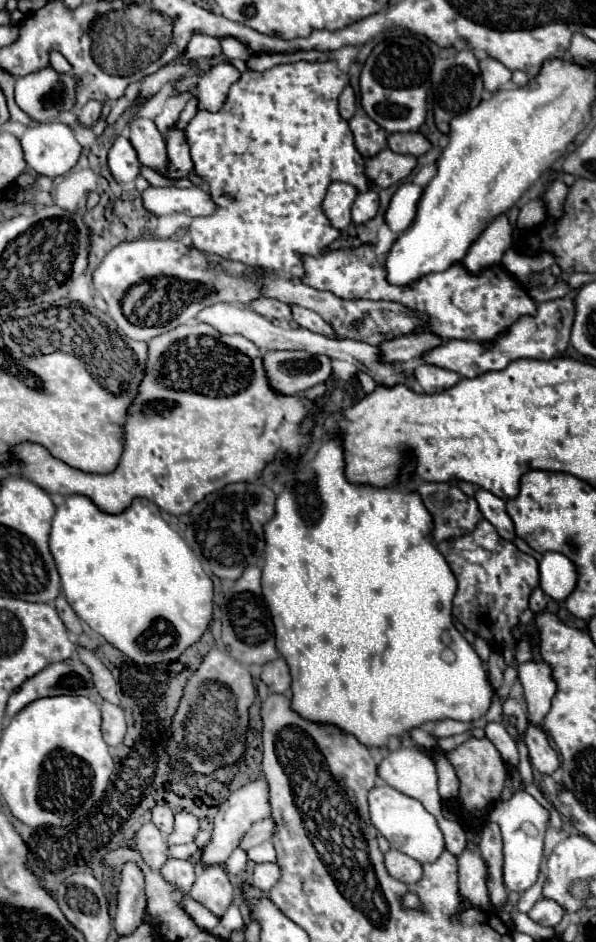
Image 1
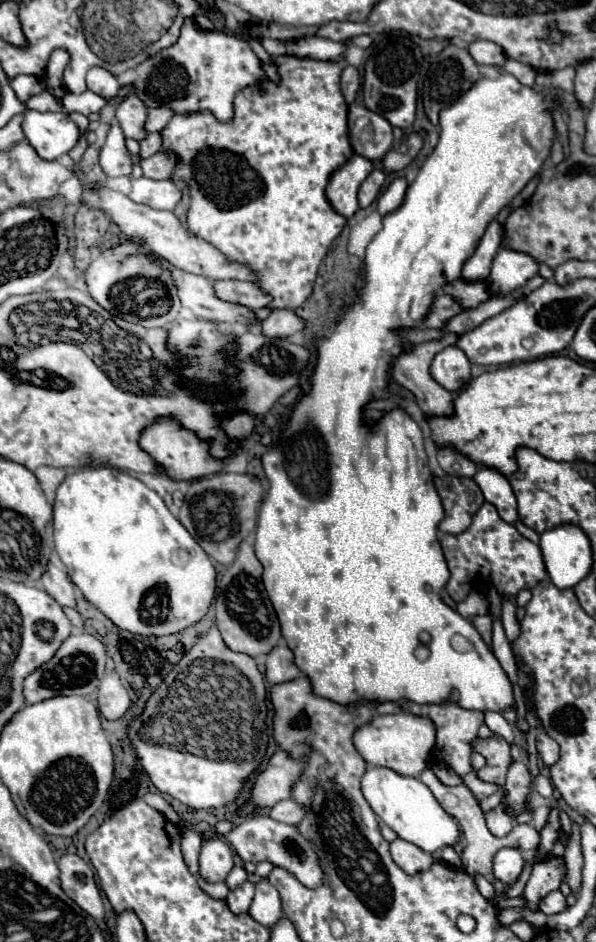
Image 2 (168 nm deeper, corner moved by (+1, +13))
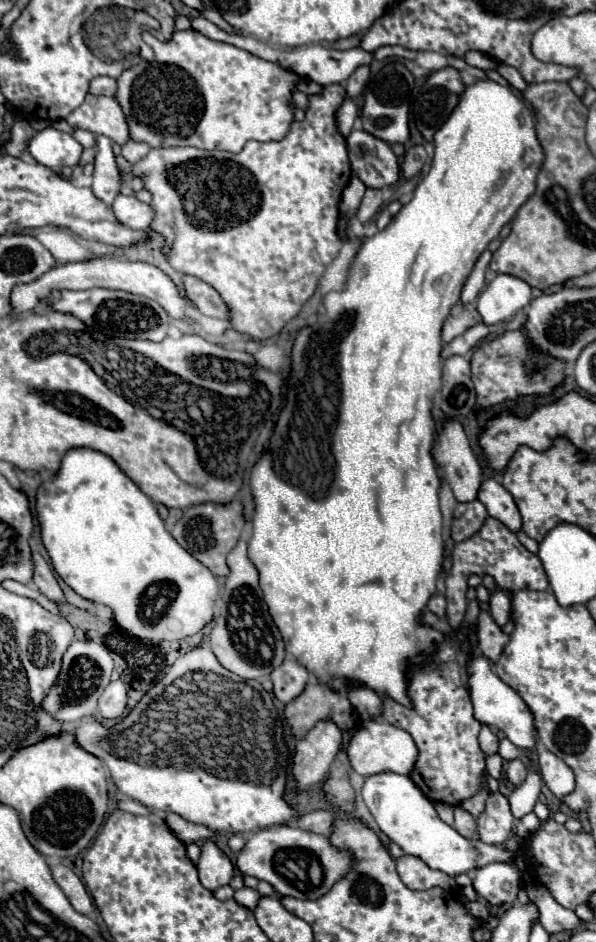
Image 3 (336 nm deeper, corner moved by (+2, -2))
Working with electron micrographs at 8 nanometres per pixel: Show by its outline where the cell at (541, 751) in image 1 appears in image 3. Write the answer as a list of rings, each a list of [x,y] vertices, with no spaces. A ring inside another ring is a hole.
[[[544,748],[538,750],[538,768],[540,768],[544,784],[558,798],[566,796],[576,786],[574,774],[568,768],[568,764]]]

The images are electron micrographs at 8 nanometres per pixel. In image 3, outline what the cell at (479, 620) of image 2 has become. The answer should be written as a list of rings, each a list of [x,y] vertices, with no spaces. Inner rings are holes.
[[[482,610],[480,616],[478,616],[476,636],[478,636],[478,650],[480,650],[490,662],[496,662],[496,660],[500,658],[504,646],[510,642],[510,636],[496,626],[496,622],[494,622],[492,616],[488,614],[488,610]]]

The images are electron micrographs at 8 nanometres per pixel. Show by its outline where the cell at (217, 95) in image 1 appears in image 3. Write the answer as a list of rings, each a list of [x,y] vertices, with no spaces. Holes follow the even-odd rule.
[[[176,30],[172,40],[168,42],[160,42],[156,40],[150,32],[144,32],[142,34],[144,42],[154,50],[154,62],[146,62],[142,60],[140,64],[136,64],[134,68],[130,70],[124,70],[122,76],[118,78],[118,92],[116,92],[116,100],[120,102],[120,106],[124,108],[124,114],[126,114],[126,120],[128,120],[128,126],[130,126],[130,138],[136,140],[136,142],[148,142],[152,148],[160,148],[160,146],[194,146],[194,148],[204,148],[204,150],[228,150],[228,152],[240,152],[240,148],[248,142],[248,140],[260,140],[260,142],[268,142],[268,140],[280,140],[284,138],[284,134],[288,132],[290,128],[290,122],[294,120],[292,118],[292,110],[288,106],[290,102],[290,90],[294,88],[294,84],[298,82],[298,76],[294,72],[288,72],[284,68],[280,68],[278,64],[272,64],[272,62],[266,62],[266,60],[260,60],[258,56],[246,52],[246,50],[240,50],[232,44],[224,44],[224,42],[216,42],[216,40],[210,40],[206,38],[204,34],[196,32],[196,30]]]

